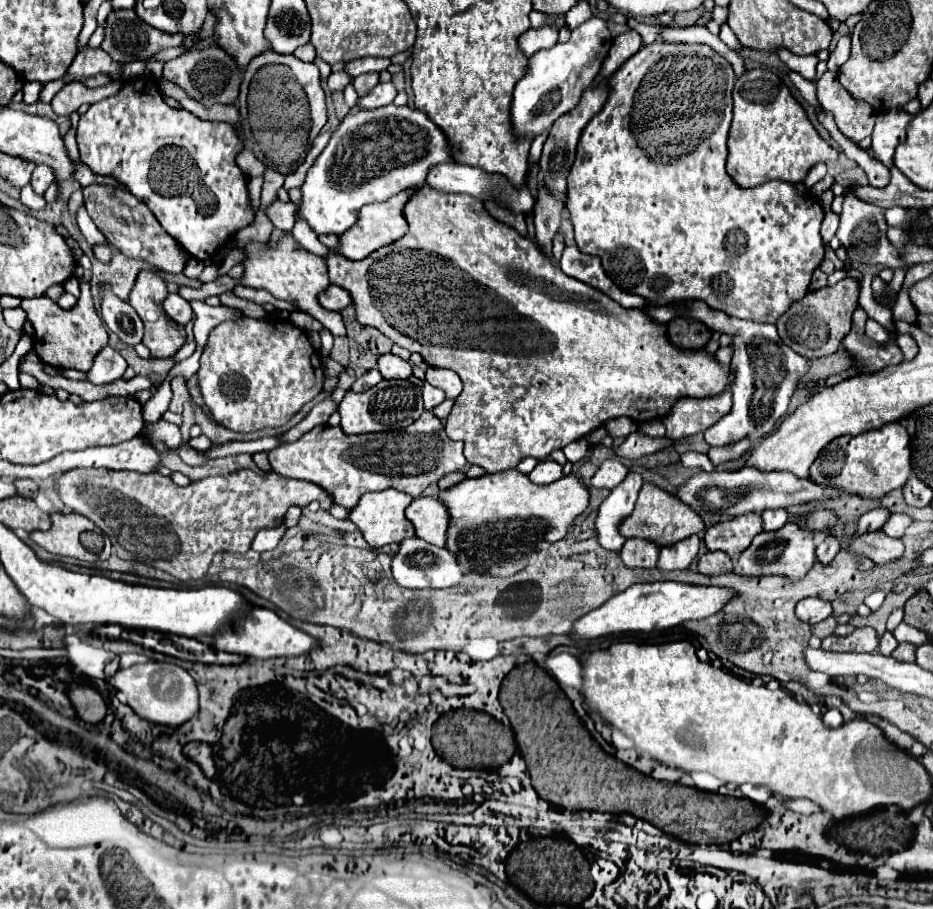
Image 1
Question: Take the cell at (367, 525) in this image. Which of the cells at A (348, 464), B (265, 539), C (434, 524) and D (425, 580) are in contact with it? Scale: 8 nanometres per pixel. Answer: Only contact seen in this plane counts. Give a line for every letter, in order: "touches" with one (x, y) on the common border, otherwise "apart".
A: touches (382, 490)
B: apart
C: touches (408, 519)
D: touches (407, 539)

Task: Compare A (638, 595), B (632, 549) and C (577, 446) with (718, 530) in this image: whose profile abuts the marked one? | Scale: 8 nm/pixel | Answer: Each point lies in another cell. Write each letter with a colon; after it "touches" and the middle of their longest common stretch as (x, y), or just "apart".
A: apart
B: apart
C: apart

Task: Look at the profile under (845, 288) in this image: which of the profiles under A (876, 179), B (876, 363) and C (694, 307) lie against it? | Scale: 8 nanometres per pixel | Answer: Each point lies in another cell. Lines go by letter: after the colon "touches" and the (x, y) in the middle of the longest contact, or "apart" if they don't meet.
A: apart
B: touches (851, 325)
C: touches (788, 345)

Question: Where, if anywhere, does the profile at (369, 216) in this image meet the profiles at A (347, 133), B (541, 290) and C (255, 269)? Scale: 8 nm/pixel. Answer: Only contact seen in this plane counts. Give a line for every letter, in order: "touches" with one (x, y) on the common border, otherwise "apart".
A: touches (376, 202)
B: touches (387, 244)
C: apart

